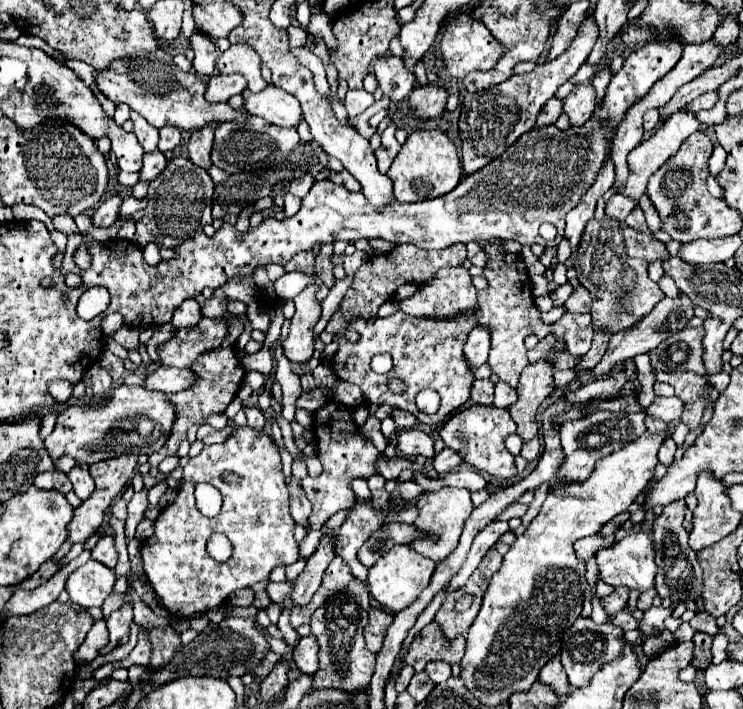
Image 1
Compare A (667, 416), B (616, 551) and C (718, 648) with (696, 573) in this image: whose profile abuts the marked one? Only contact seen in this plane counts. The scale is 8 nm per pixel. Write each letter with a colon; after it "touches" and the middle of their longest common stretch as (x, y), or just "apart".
A: apart
B: touches (654, 558)
C: apart

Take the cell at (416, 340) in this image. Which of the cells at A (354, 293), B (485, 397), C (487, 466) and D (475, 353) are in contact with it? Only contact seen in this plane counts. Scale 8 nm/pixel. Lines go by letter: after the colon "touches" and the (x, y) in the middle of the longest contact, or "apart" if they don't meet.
A: touches (360, 317)
B: touches (471, 388)
C: touches (445, 421)
D: touches (464, 346)

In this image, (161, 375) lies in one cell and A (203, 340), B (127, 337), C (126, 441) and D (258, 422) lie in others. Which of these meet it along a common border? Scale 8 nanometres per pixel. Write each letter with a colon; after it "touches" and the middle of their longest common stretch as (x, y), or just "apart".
A: touches (175, 367)
B: apart
C: touches (156, 389)
D: apart

